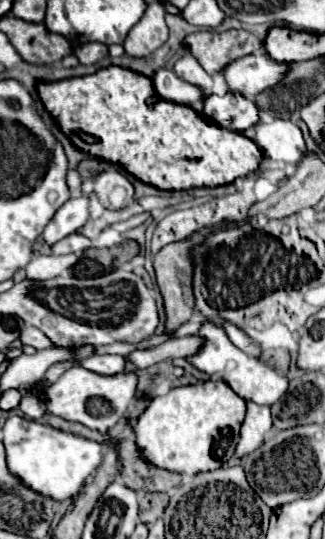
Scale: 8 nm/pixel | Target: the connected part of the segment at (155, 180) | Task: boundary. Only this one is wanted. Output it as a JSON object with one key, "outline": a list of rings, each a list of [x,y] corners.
{"outline":[[[120,66],[102,68],[90,76],[68,78],[60,82],[40,82],[38,94],[46,110],[52,114],[52,118],[56,118],[62,132],[72,140],[78,150],[112,164],[120,164],[138,180],[152,184],[160,190],[226,186],[232,184],[236,178],[258,172],[264,158],[256,142],[252,142],[244,134],[214,126],[214,122],[210,122],[196,110],[190,110],[190,106],[178,106],[176,102],[166,102],[164,98],[158,98],[158,94],[154,94],[154,84],[150,82],[150,78]]]}

